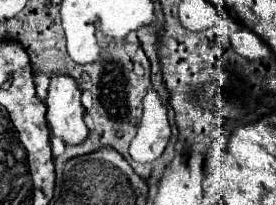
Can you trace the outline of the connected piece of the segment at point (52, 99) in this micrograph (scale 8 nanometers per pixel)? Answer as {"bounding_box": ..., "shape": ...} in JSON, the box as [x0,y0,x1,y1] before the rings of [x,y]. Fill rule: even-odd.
{"bounding_box":[47,75,89,145],"shape":[[[53,75],[47,97],[47,121],[57,139],[65,145],[81,145],[89,129],[83,121],[85,109],[81,105],[81,91],[71,77]]]}

